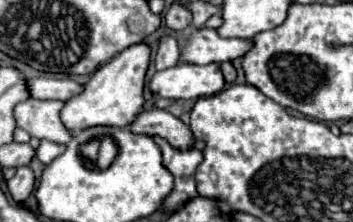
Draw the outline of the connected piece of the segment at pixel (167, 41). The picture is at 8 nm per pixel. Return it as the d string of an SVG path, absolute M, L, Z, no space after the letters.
M162 37L158 53L156 53L156 69L162 71L162 69L174 67L178 63L180 63L180 49L178 49L176 39L174 37Z

